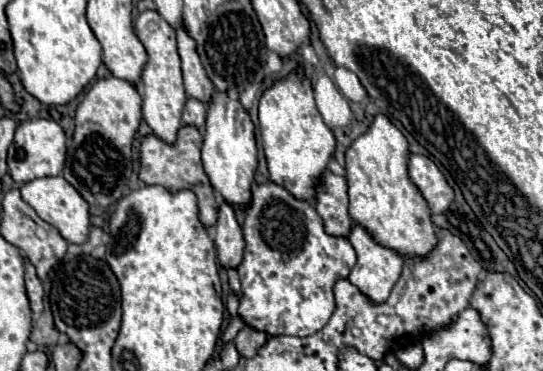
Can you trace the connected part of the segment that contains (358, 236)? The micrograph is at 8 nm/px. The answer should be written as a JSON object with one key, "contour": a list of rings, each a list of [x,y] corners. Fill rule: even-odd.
{"contour":[[[354,226],[352,232],[350,232],[350,236],[348,236],[348,240],[350,240],[350,244],[354,246],[356,256],[358,256],[358,262],[356,262],[356,266],[352,268],[348,280],[350,280],[372,304],[382,304],[382,302],[390,296],[394,284],[398,282],[398,278],[400,278],[400,274],[402,274],[402,264],[404,264],[402,256],[396,254],[394,250],[390,250],[390,248],[384,248],[384,246],[376,244],[376,242],[366,234],[366,230],[362,230],[362,226]]]}

